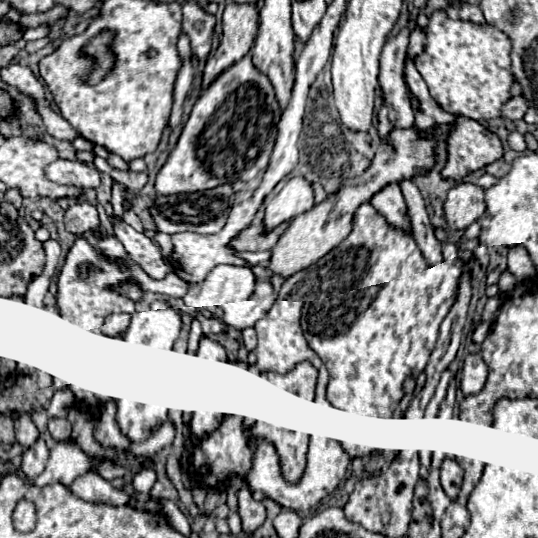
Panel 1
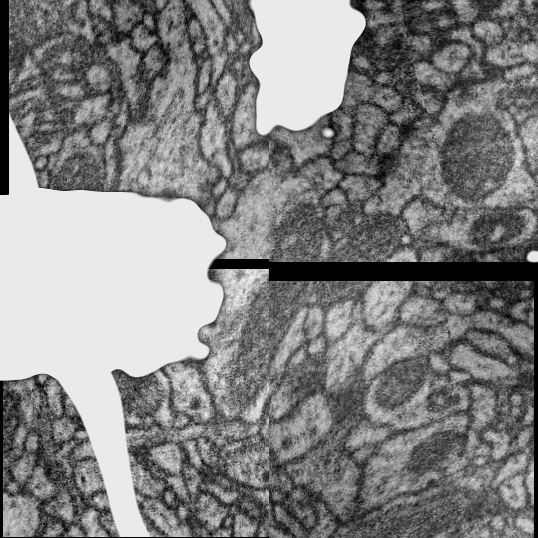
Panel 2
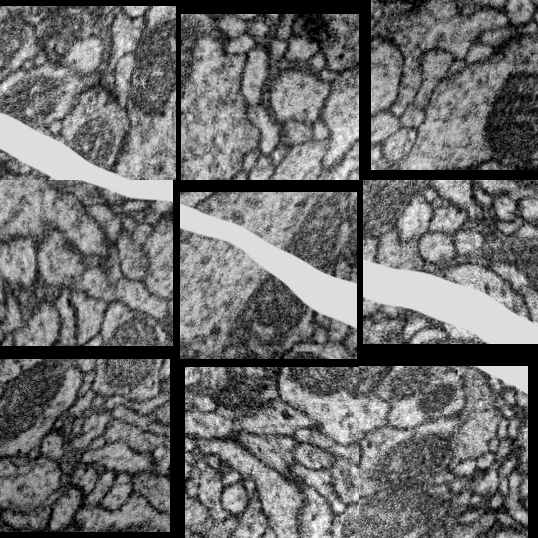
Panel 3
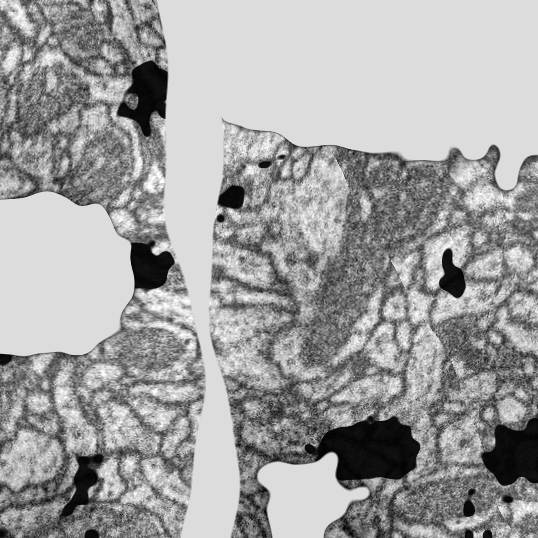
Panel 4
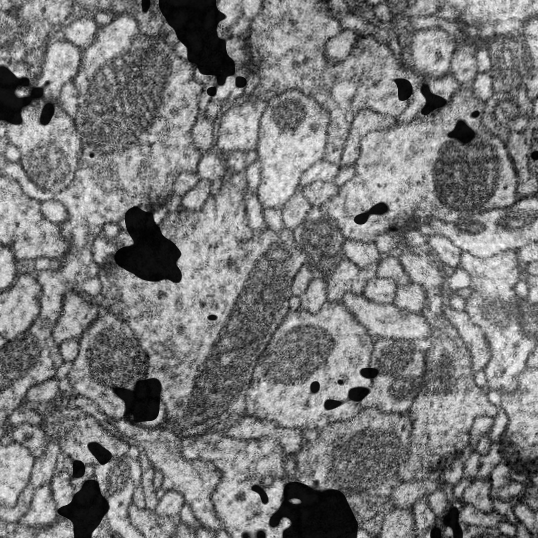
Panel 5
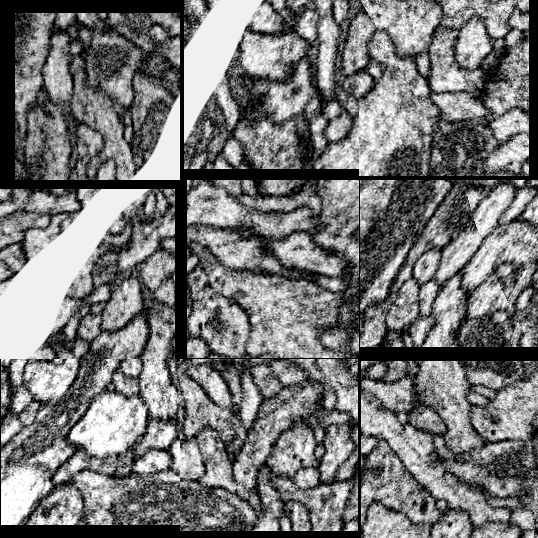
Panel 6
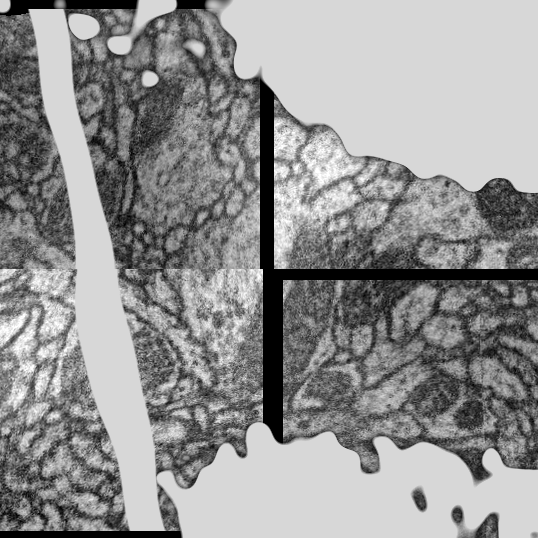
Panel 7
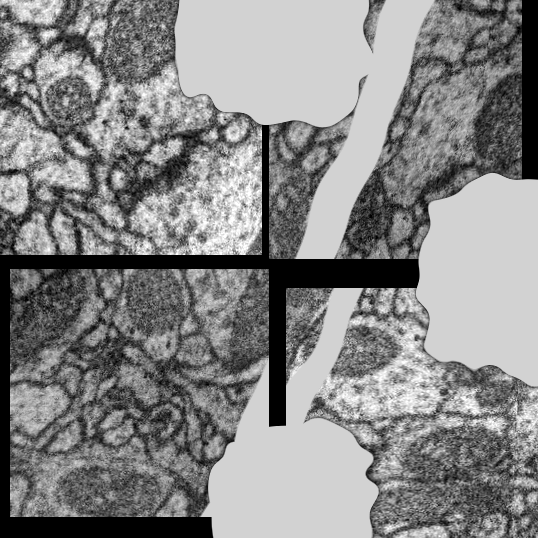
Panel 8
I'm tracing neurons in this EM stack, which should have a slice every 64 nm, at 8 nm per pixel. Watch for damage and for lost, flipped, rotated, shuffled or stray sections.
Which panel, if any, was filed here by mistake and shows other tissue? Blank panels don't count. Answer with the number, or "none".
1

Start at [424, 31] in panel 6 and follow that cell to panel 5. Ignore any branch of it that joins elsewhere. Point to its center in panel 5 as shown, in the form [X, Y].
[293, 130]

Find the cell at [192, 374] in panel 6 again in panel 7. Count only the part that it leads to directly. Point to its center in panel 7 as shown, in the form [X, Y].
[167, 431]

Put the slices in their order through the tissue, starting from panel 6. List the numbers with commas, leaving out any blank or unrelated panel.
6, 4, 2, 7, 3, 8, 5

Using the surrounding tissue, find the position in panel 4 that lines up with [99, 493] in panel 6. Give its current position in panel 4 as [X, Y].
[28, 526]

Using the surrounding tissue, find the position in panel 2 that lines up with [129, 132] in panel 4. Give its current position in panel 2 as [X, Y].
[108, 153]

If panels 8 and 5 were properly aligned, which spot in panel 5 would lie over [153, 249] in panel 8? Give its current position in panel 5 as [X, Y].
[129, 311]

